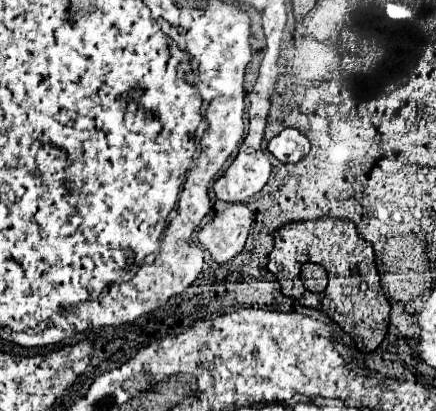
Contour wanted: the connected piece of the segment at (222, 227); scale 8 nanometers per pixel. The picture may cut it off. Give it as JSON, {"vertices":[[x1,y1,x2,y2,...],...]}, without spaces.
{"vertices":[[234,203,226,211,218,213,208,225,198,231,198,239,204,249,210,251,212,259,220,265,242,253,248,231,250,231,250,211,244,203]]}

